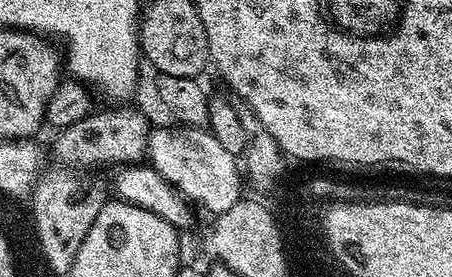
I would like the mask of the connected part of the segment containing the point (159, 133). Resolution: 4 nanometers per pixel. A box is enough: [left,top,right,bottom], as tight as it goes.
[146,126,244,216]

